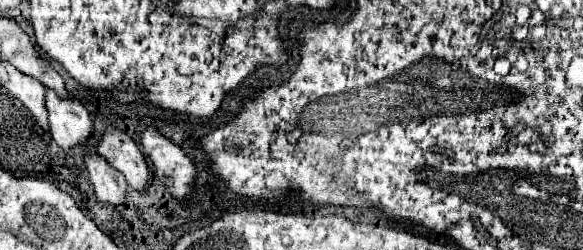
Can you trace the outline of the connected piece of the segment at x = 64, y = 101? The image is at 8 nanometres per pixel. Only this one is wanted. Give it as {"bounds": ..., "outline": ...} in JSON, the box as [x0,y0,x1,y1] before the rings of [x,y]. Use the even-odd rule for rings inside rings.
{"bounds":[46,88,94,148],"outline":[[[46,88],[46,108],[50,114],[50,136],[62,148],[80,146],[86,142],[86,138],[92,136],[94,128],[90,114],[78,98],[62,98],[54,90]]]}

